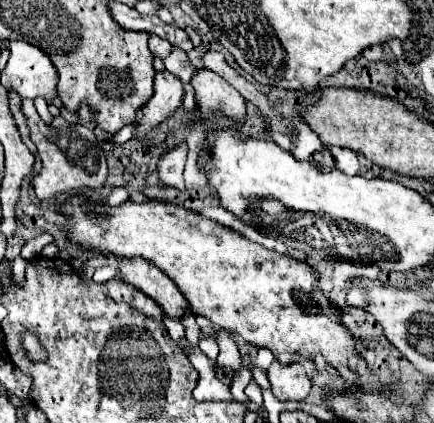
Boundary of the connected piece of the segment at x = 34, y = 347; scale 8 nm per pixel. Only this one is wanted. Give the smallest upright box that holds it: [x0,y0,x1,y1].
[21,330,47,364]

